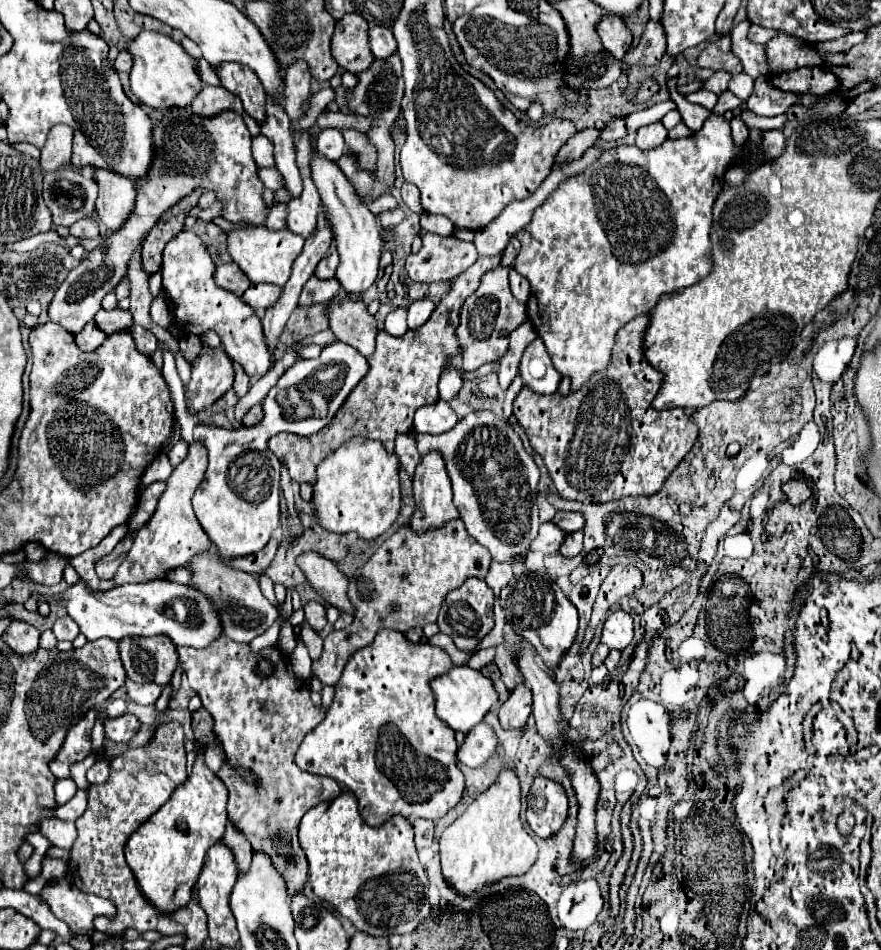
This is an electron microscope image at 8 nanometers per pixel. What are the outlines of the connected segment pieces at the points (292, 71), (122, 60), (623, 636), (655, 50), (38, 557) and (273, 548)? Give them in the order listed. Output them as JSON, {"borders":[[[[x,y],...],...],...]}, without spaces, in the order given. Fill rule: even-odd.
{"borders":[[[[296,61],[288,67],[284,77],[284,107],[292,121],[298,121],[306,115],[304,103],[310,97],[310,73],[306,61]]],[[[124,49],[124,51],[120,51],[120,55],[116,57],[116,61],[114,61],[114,69],[118,71],[118,73],[122,73],[122,71],[130,71],[130,67],[132,67],[132,57],[130,57],[130,53]]],[[[614,611],[608,615],[602,627],[602,643],[606,643],[610,649],[624,649],[632,641],[632,617],[626,611]]],[[[648,21],[638,49],[628,51],[624,55],[624,59],[628,59],[630,65],[634,65],[634,63],[654,65],[664,53],[666,53],[666,35],[664,35],[664,29],[662,29],[662,25],[658,21]]],[[[28,543],[24,547],[24,555],[28,561],[42,561],[44,555],[48,555],[48,551],[44,551],[44,547],[40,547],[40,543]]],[[[270,539],[268,545],[266,545],[260,553],[246,555],[246,557],[240,557],[240,559],[232,559],[230,565],[232,565],[234,569],[242,569],[242,571],[246,571],[246,573],[258,575],[258,571],[268,569],[268,565],[272,563],[272,559],[274,559],[274,555],[276,555],[276,551],[278,551],[278,545],[280,545],[278,539]]]]}

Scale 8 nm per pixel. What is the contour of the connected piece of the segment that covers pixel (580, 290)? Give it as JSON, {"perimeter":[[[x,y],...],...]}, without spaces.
{"perimeter":[[[710,115],[708,121],[704,123],[704,127],[696,133],[692,133],[686,139],[666,139],[662,145],[654,147],[654,149],[638,149],[638,147],[630,147],[630,145],[618,145],[612,147],[608,151],[602,153],[602,157],[598,159],[598,163],[594,163],[592,167],[588,167],[584,173],[564,181],[548,199],[544,205],[540,205],[534,211],[532,221],[516,235],[520,241],[520,253],[514,261],[514,269],[526,277],[532,285],[532,293],[528,299],[528,319],[532,321],[538,337],[544,341],[546,351],[556,367],[556,371],[560,371],[560,375],[568,375],[572,379],[572,389],[580,389],[594,373],[602,371],[608,367],[610,363],[610,355],[612,355],[612,345],[614,345],[614,335],[620,327],[624,327],[628,321],[632,321],[638,315],[644,315],[648,311],[652,311],[652,307],[656,305],[656,299],[664,293],[672,293],[678,289],[686,289],[694,283],[698,283],[700,279],[704,279],[710,269],[712,269],[712,257],[710,255],[710,227],[712,227],[712,205],[718,197],[718,193],[724,187],[724,171],[734,163],[742,159],[742,151],[734,147],[732,135],[730,135],[730,125],[718,117],[718,115]]]}

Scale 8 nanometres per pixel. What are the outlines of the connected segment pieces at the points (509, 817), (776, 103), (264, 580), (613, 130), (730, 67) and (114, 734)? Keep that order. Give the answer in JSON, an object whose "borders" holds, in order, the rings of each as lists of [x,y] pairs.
{"borders":[[[[502,767],[494,785],[478,795],[472,805],[440,837],[442,873],[460,893],[470,895],[482,885],[508,875],[524,875],[538,857],[536,841],[520,821],[520,783],[510,767]]],[[[756,79],[752,95],[746,99],[746,105],[752,113],[764,115],[764,117],[774,117],[780,113],[786,113],[788,107],[796,103],[796,95],[788,91],[776,89],[768,79]]],[[[264,573],[264,577],[260,577],[260,589],[262,589],[262,593],[264,593],[264,597],[266,599],[270,599],[272,601],[272,605],[276,605],[276,597],[274,597],[274,583],[272,583],[272,579]]],[[[614,119],[610,123],[606,123],[606,127],[600,131],[600,141],[616,141],[626,137],[626,127],[624,127],[624,119]]],[[[720,37],[720,39],[714,39],[712,43],[708,43],[708,47],[700,53],[698,63],[702,67],[710,67],[714,71],[718,71],[718,69],[732,71],[732,75],[742,71],[742,63],[730,51],[730,37]]],[[[126,713],[126,715],[122,715],[122,717],[106,719],[106,721],[104,721],[104,735],[106,735],[110,741],[122,743],[122,741],[130,741],[132,735],[138,731],[138,727],[140,727],[140,721],[136,719],[136,715]]]]}

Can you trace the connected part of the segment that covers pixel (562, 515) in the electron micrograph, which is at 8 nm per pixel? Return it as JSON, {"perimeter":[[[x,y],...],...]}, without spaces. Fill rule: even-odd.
{"perimeter":[[[558,511],[552,519],[552,523],[556,523],[562,531],[566,533],[574,533],[580,531],[584,525],[584,517],[580,513],[566,513],[566,511]]]}

